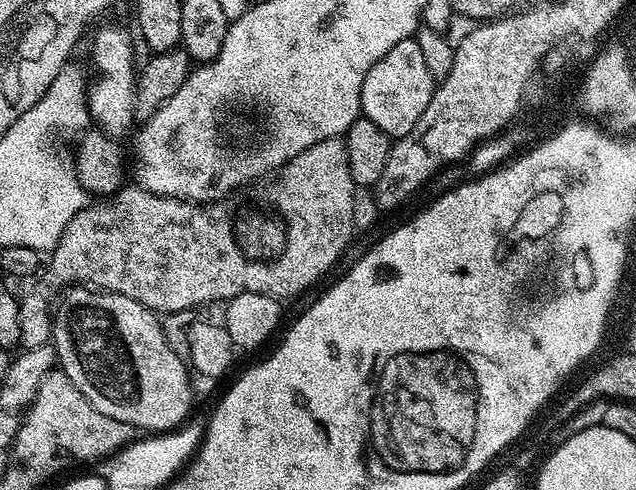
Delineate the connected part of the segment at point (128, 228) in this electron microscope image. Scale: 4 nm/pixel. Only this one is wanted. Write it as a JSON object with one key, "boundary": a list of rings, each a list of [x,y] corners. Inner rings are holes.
{"boundary":[[[341,138],[325,139],[300,153],[295,159],[290,160],[285,167],[281,168],[279,177],[275,183],[270,183],[254,199],[251,207],[241,207],[238,203],[231,201],[215,201],[205,205],[192,203],[188,199],[173,199],[167,195],[157,195],[151,191],[146,191],[137,185],[123,185],[109,196],[105,201],[94,201],[76,213],[72,221],[68,221],[68,229],[60,237],[60,241],[54,246],[54,250],[49,252],[50,268],[46,273],[39,274],[38,283],[26,294],[23,294],[20,307],[20,345],[23,348],[36,348],[49,342],[52,333],[52,318],[50,319],[50,287],[66,287],[69,283],[91,283],[91,288],[99,291],[114,291],[117,295],[132,297],[132,301],[140,301],[150,311],[155,313],[169,313],[188,309],[198,309],[201,303],[214,303],[217,299],[229,301],[244,293],[260,293],[261,295],[271,295],[279,301],[285,301],[289,295],[298,295],[301,291],[306,291],[338,258],[342,255],[342,250],[350,243],[350,238],[356,235],[353,223],[353,197],[356,190],[352,181],[352,173],[348,169],[348,153],[346,144]]]}

